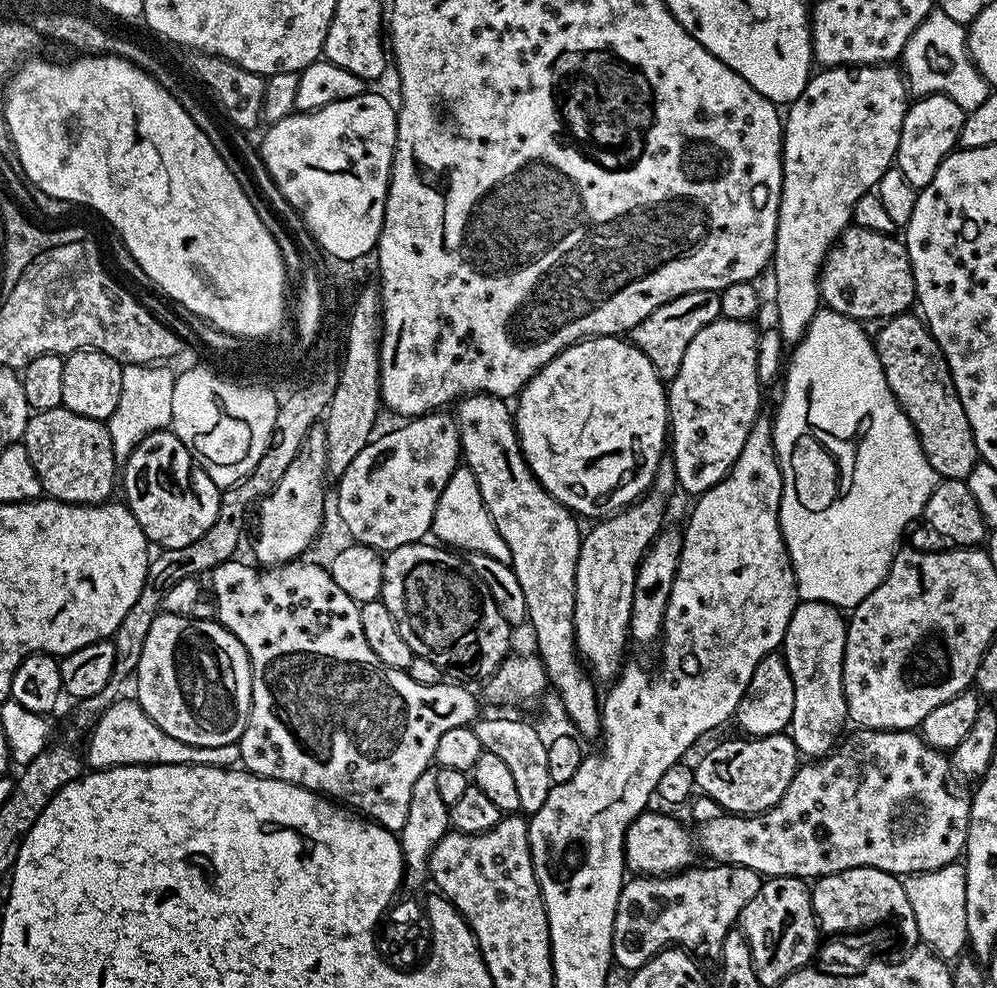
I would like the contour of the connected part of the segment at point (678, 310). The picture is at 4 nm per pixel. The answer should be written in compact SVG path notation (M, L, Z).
M694 290L690 294L682 294L650 313L638 326L634 326L630 339L646 358L656 367L661 380L671 382L678 374L678 366L682 366L682 354L686 354L686 346L694 339L694 334L702 330L702 326L710 326L710 322L721 319L720 292L710 290Z

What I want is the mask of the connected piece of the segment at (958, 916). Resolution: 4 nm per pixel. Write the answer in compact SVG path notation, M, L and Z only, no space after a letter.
M953 862L932 872L914 872L903 877L903 881L906 898L910 898L910 910L914 910L915 935L921 936L924 939L921 941L941 960L955 961L966 948L966 874L963 863Z

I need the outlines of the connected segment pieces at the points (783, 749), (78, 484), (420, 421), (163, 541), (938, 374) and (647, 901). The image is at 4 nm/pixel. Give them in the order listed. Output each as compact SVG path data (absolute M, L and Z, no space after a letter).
M784 732L740 739L744 740L724 740L721 744L714 745L700 761L695 761L696 786L720 807L717 809L738 816L754 816L757 812L770 811L780 801L782 794L786 794L786 786L790 786L796 769L802 763L802 757L791 735Z
M66 407L51 408L41 412L33 411L26 422L24 439L26 454L30 454L30 463L38 473L41 489L51 499L65 500L68 504L103 504L109 499L112 487L118 484L118 461L111 446L110 432L105 421L94 418L82 418L74 410Z
M433 410L401 423L404 425L393 432L384 432L381 436L379 433L338 477L337 484L340 485L336 488L336 512L355 543L365 544L381 554L387 554L398 546L423 541L427 537L424 535L432 532L432 519L438 498L442 490L446 490L462 460L460 428L451 415L443 416L444 414L443 411Z
M171 430L152 432L138 442L128 460L123 461L122 488L123 484L123 499L128 509L134 514L138 526L142 526L144 537L157 549L190 546L190 542L198 542L198 538L202 538L202 534L214 526L214 518L218 518L221 489L202 471L191 450Z
M912 315L894 316L879 325L880 333L874 336L878 362L882 362L886 382L906 418L910 418L926 454L926 462L930 462L937 477L967 480L970 470L974 470L980 460L974 430L970 430L970 418L966 418L966 410L962 410L944 352L923 319Z
M709 863L709 868L696 868L697 866L689 866L683 872L674 872L667 876L642 876L633 875L631 878L625 879L622 886L622 894L618 894L618 910L614 914L614 938L612 939L612 959L615 967L628 968L627 970L635 970L648 961L652 956L657 956L669 946L679 946L684 950L691 950L693 953L701 952L702 955L708 956L712 951L723 949L726 934L734 927L737 927L742 910L746 906L746 902L750 902L750 898L754 898L754 894L758 894L762 883L762 877L759 872L750 870L746 866L738 866L737 864L717 864Z

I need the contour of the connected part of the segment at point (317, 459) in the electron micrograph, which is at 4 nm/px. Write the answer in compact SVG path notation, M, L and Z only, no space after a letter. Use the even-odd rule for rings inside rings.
M316 423L306 434L298 458L290 462L282 482L263 500L259 501L260 524L256 528L255 563L260 566L287 564L305 555L312 539L320 532L324 520L324 480L328 476L326 462L326 430L323 423Z

